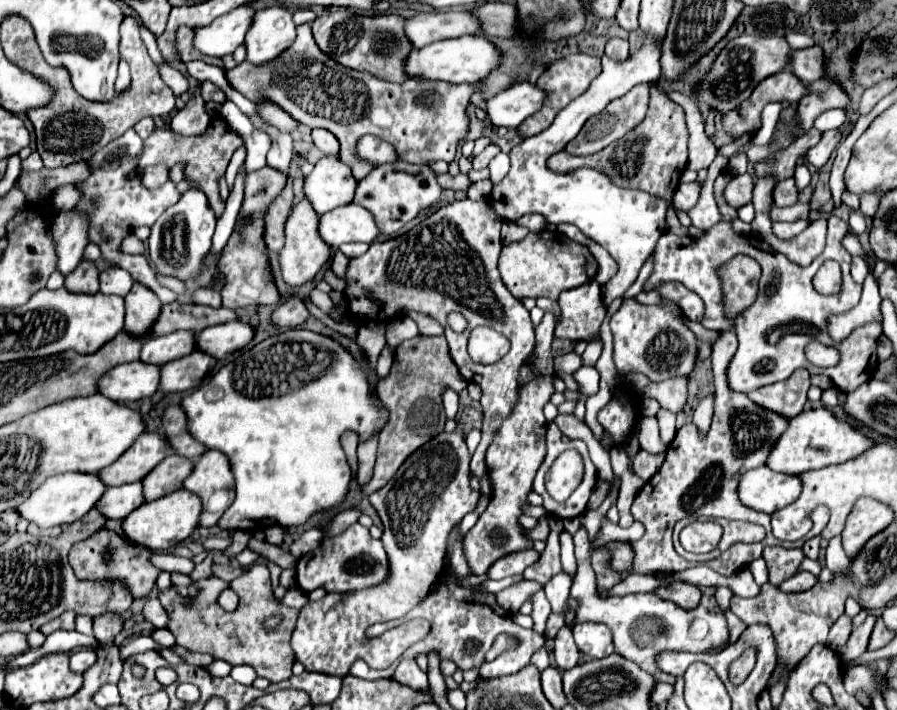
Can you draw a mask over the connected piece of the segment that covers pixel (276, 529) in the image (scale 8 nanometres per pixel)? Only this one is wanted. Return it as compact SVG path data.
M270 526L268 530L266 530L266 542L270 542L270 544L282 544L284 542L284 536L286 536L286 530L284 528L280 528L280 526Z

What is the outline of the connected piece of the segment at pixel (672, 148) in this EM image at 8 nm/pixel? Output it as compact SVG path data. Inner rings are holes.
M654 86L650 92L650 106L646 118L624 138L590 156L572 156L568 152L558 152L550 156L548 164L550 170L554 172L574 172L578 168L594 168L606 174L620 188L644 190L652 196L670 200L686 168L686 160L688 160L686 144L688 144L688 128L684 120L684 110L678 104L674 104L666 96L666 92Z

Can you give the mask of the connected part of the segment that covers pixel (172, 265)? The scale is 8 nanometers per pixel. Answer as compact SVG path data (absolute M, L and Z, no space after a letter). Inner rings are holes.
M192 188L186 190L180 200L166 210L164 216L152 226L152 234L148 238L148 254L156 272L164 276L172 276L178 280L188 280L204 268L204 258L212 244L212 234L216 226L214 210L208 204L208 198L202 190Z

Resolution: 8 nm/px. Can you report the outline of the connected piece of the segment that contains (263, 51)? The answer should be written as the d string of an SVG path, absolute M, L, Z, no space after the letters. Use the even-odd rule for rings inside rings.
M270 6L254 16L254 24L246 34L246 61L261 65L280 56L296 36L292 10Z

